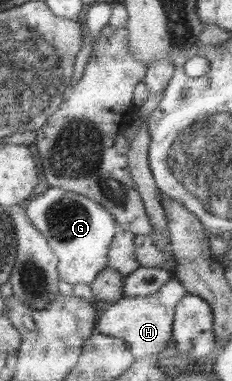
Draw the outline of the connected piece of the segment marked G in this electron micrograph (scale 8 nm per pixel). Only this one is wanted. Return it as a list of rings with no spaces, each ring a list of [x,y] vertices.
[[[49,187],[41,196],[34,195],[25,208],[27,219],[46,238],[48,247],[57,257],[59,280],[72,284],[91,284],[107,268],[107,254],[118,231],[116,219],[99,202],[80,195],[76,190]]]

